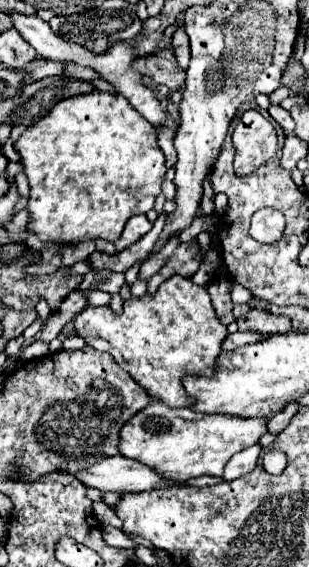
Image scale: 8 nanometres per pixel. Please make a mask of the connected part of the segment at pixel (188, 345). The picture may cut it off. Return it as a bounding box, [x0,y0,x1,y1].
[74,276,228,408]

